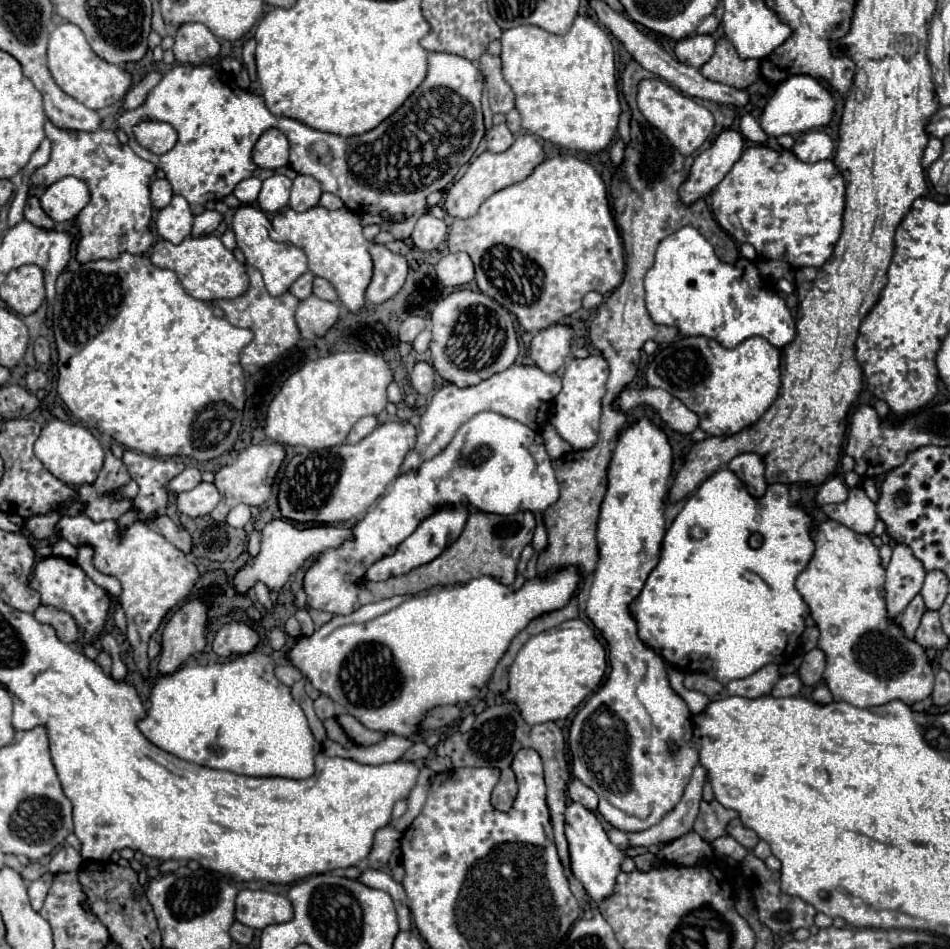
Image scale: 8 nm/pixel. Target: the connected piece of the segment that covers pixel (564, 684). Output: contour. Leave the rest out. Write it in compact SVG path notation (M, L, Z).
M570 619L524 643L508 667L508 689L502 697L520 709L528 725L566 719L598 687L604 671L606 651L594 631L582 619Z

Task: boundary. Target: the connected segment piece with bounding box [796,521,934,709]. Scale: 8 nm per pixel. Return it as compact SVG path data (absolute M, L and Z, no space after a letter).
M824 521L814 535L816 551L808 567L798 575L796 589L810 607L810 615L820 629L818 647L826 653L826 671L824 681L834 695L834 701L846 701L854 707L874 707L888 701L900 699L908 705L914 705L926 699L932 693L934 673L928 661L926 649L920 647L914 639L904 635L904 629L890 619L884 601L884 567L880 563L878 549L874 547L868 535L860 535L842 523Z

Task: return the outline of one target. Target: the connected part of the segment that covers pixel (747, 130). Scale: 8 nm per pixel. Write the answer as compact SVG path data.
M744 115L744 117L742 117L742 121L740 121L740 131L742 131L742 135L744 135L746 139L750 139L750 141L754 141L754 143L768 145L768 147L772 147L772 149L780 149L778 141L776 141L774 137L768 137L752 115Z

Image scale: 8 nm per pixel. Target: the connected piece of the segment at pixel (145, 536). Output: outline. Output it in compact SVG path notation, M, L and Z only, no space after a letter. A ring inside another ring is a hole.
M76 515L76 517L60 517L60 523L56 523L56 533L62 539L70 541L72 545L80 543L92 545L96 569L102 571L104 575L118 577L118 581L122 583L120 605L126 611L128 619L128 641L138 657L134 659L134 663L138 665L142 677L148 679L150 675L150 659L146 655L148 639L160 627L168 611L178 603L186 601L186 597L190 595L194 583L200 577L196 565L188 561L188 557L180 549L168 543L160 533L156 533L146 523L134 523L124 531L124 535L120 535L116 521L96 523L86 515Z

